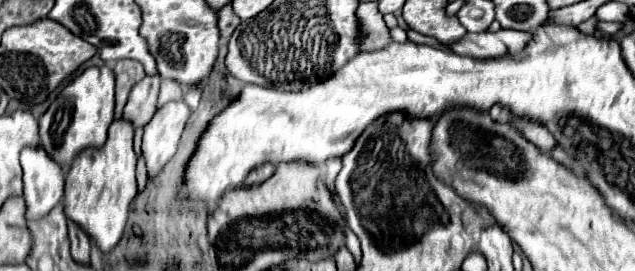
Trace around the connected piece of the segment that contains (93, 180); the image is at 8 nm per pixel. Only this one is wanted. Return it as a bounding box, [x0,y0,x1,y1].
[64,120,136,254]

